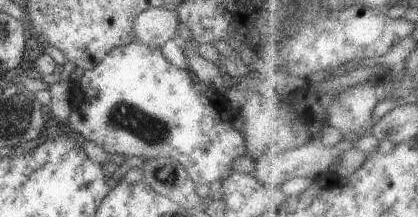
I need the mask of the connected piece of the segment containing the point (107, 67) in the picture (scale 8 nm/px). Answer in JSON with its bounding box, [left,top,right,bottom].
[65,40,246,186]

